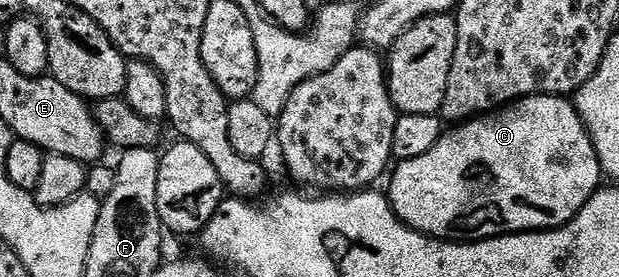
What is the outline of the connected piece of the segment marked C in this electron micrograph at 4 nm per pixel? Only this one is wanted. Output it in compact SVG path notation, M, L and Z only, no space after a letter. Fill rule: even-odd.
M523 96L505 105L504 108L486 112L484 116L475 116L472 120L458 123L450 128L453 128L450 132L449 129L442 131L439 142L435 142L435 146L431 146L427 154L419 154L419 158L400 161L396 165L397 169L396 167L392 169L393 177L391 177L392 172L388 177L390 180L387 195L393 213L408 228L413 228L424 236L433 236L437 240L446 242L472 242L492 240L494 236L511 236L519 232L544 232L551 228L561 228L567 222L571 222L571 218L575 218L575 214L579 214L579 210L583 210L585 203L597 193L598 188L602 187L603 173L599 166L599 158L595 154L595 146L579 118L572 99L563 96Z

